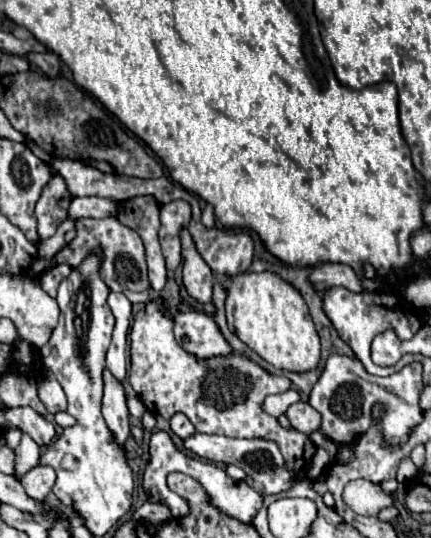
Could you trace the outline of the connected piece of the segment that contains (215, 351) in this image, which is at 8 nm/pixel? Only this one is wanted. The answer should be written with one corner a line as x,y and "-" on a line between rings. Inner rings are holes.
178,313
176,315
176,341
182,345
184,351
192,353
196,359
206,361
212,357
228,357
232,355
230,343
220,333
216,321
206,313
-
182,335
190,337
190,343
182,343

